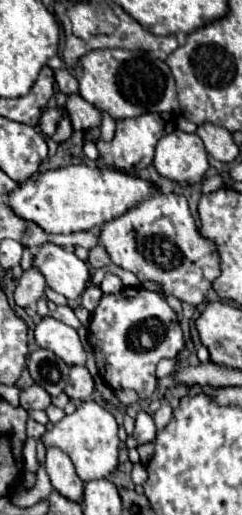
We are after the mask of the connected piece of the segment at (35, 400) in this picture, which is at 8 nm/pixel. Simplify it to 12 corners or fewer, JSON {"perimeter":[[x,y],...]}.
{"perimeter":[[32,384],[22,390],[20,404],[26,410],[46,410],[50,394]]}

